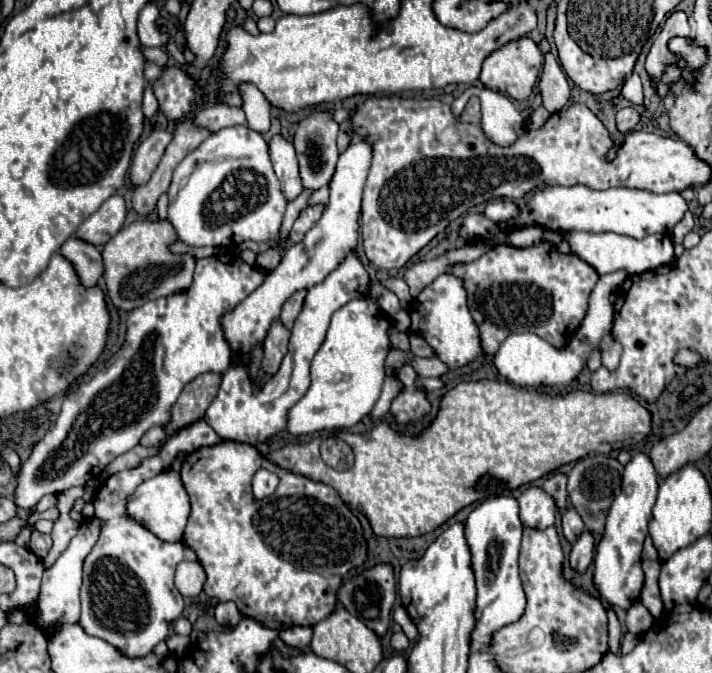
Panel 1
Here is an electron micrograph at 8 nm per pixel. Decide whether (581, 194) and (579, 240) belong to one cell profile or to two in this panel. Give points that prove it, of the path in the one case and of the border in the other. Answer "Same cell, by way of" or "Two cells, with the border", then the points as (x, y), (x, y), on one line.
Two cells, with the border (516, 228), (539, 226), (542, 229), (558, 232), (611, 232), (626, 235), (633, 239), (644, 239), (647, 235), (659, 234)

